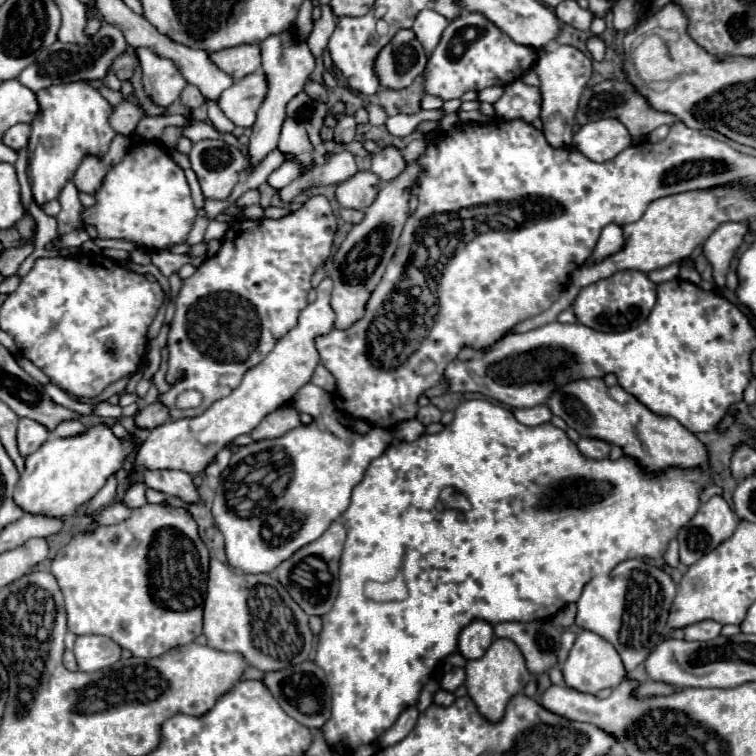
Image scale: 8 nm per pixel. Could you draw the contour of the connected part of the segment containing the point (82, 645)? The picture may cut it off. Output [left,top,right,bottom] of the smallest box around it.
[74,635,120,671]

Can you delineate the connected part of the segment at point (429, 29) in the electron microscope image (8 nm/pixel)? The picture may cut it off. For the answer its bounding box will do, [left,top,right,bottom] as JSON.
[412,9,448,55]

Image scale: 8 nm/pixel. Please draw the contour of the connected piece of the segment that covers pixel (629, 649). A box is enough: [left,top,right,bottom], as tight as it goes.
[576,559,676,671]

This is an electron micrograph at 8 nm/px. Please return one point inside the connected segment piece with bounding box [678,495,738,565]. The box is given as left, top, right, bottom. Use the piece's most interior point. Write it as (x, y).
(715, 521)

